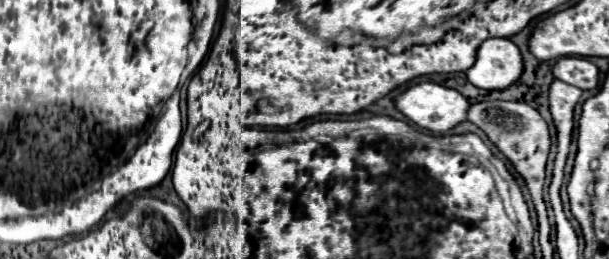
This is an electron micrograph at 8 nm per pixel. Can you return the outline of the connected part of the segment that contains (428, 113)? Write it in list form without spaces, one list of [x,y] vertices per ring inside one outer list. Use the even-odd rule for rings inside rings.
[[[419,82],[419,84],[407,88],[395,100],[395,106],[417,126],[431,130],[431,132],[437,132],[437,134],[445,134],[445,132],[453,130],[457,124],[461,124],[463,120],[467,120],[467,112],[471,108],[471,102],[453,88],[445,88],[445,86],[433,84],[433,82]]]

